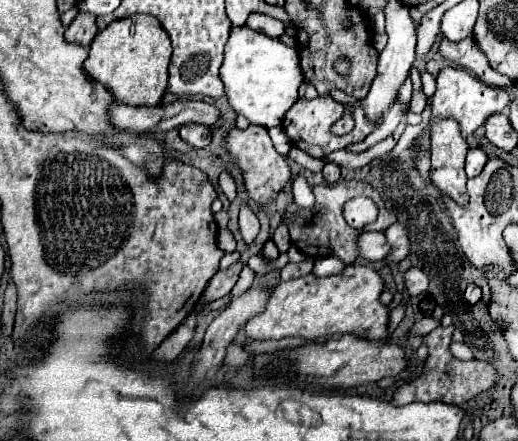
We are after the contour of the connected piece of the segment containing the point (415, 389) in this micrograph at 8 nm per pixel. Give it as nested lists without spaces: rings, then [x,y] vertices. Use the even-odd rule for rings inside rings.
[[[453,325],[437,327],[435,331],[431,331],[429,335],[423,337],[423,343],[429,349],[429,357],[427,357],[427,361],[423,365],[421,375],[417,379],[411,379],[411,381],[403,383],[395,391],[395,395],[393,395],[393,403],[395,405],[407,405],[411,401],[423,401],[423,403],[441,401],[441,403],[463,405],[471,397],[479,395],[481,391],[485,391],[485,389],[489,389],[493,385],[495,371],[493,371],[493,367],[489,363],[483,363],[483,361],[461,361],[461,359],[451,355],[451,351],[449,351],[451,335],[453,335]]]

